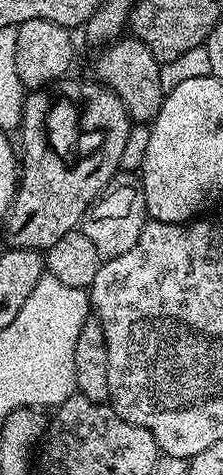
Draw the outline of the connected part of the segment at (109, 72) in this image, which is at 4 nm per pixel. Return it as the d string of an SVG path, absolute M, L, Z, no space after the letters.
M122 36L115 42L110 42L104 47L105 50L97 58L97 74L104 85L114 90L123 100L126 112L130 119L137 124L152 123L159 116L159 108L165 102L166 90L161 83L162 63L136 36Z

